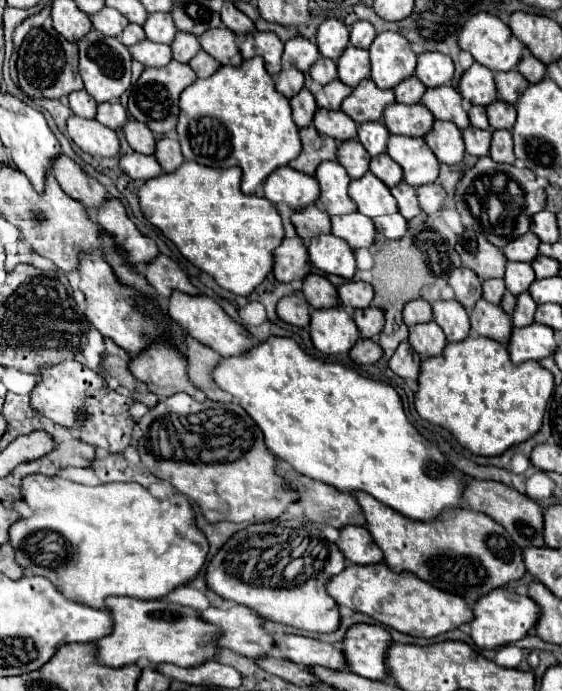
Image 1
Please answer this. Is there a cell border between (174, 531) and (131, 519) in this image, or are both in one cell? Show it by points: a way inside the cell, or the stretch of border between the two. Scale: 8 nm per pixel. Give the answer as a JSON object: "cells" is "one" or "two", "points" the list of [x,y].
{"cells":"one","points":[[165,524],[151,528]]}

